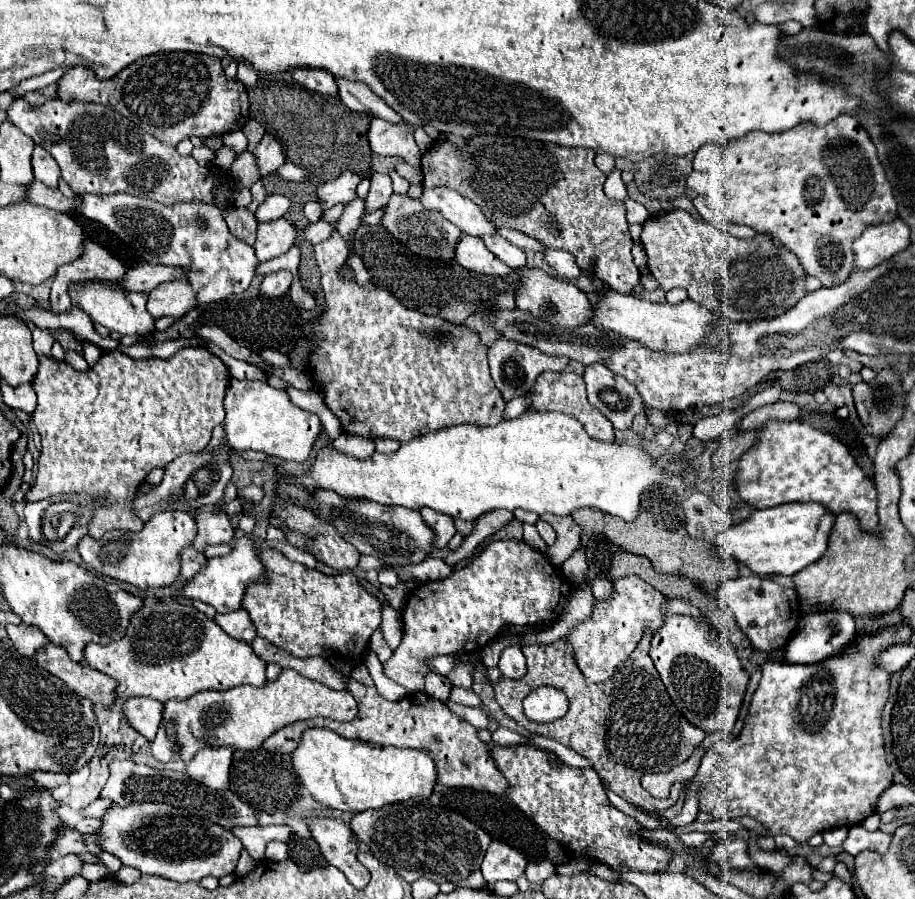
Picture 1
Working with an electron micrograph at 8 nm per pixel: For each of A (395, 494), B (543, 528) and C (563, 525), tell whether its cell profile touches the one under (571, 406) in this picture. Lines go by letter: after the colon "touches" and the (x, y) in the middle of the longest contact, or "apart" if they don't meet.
A: touches (576, 419)
B: apart
C: apart

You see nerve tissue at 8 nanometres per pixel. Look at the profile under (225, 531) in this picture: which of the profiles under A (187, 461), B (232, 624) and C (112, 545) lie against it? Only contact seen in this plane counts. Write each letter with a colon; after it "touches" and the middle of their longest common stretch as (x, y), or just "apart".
A: touches (208, 504)
B: apart
C: touches (196, 532)

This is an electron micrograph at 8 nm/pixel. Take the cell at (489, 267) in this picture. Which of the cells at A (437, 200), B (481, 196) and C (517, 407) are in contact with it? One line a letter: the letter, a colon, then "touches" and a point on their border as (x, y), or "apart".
A: touches (471, 235)
B: apart
C: apart

